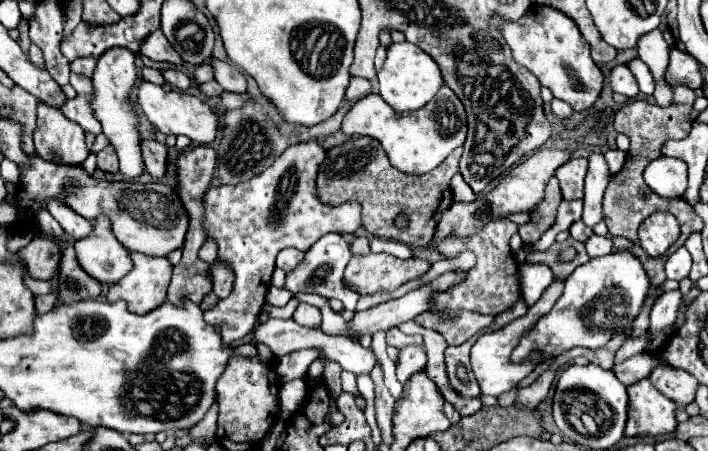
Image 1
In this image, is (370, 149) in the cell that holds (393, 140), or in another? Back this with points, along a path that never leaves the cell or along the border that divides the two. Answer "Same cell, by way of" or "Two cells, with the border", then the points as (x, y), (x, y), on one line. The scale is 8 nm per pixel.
Two cells, with the border (348, 138), (369, 136), (378, 140), (392, 166), (406, 174), (413, 175), (431, 172), (444, 162), (456, 148), (463, 147)

